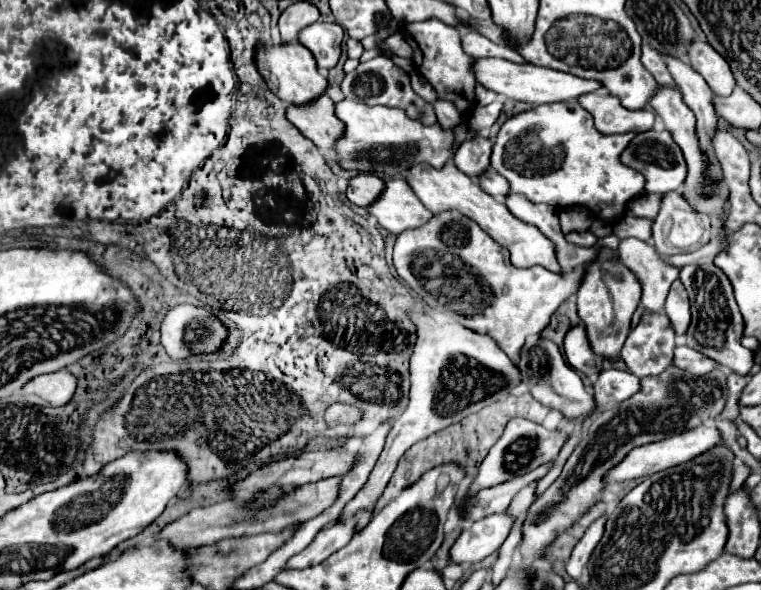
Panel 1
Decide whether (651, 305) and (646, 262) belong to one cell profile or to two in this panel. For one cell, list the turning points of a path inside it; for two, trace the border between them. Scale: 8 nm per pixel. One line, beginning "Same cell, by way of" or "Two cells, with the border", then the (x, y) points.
Same cell, by way of (651, 296)

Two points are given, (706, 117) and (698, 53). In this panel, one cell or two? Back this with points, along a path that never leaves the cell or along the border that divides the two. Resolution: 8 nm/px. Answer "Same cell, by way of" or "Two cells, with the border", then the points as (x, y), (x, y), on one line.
Two cells, with the border (686, 59), (690, 62), (690, 65), (702, 77), (704, 77), (704, 81), (706, 81), (708, 87), (710, 87), (710, 89), (713, 91), (713, 94)

